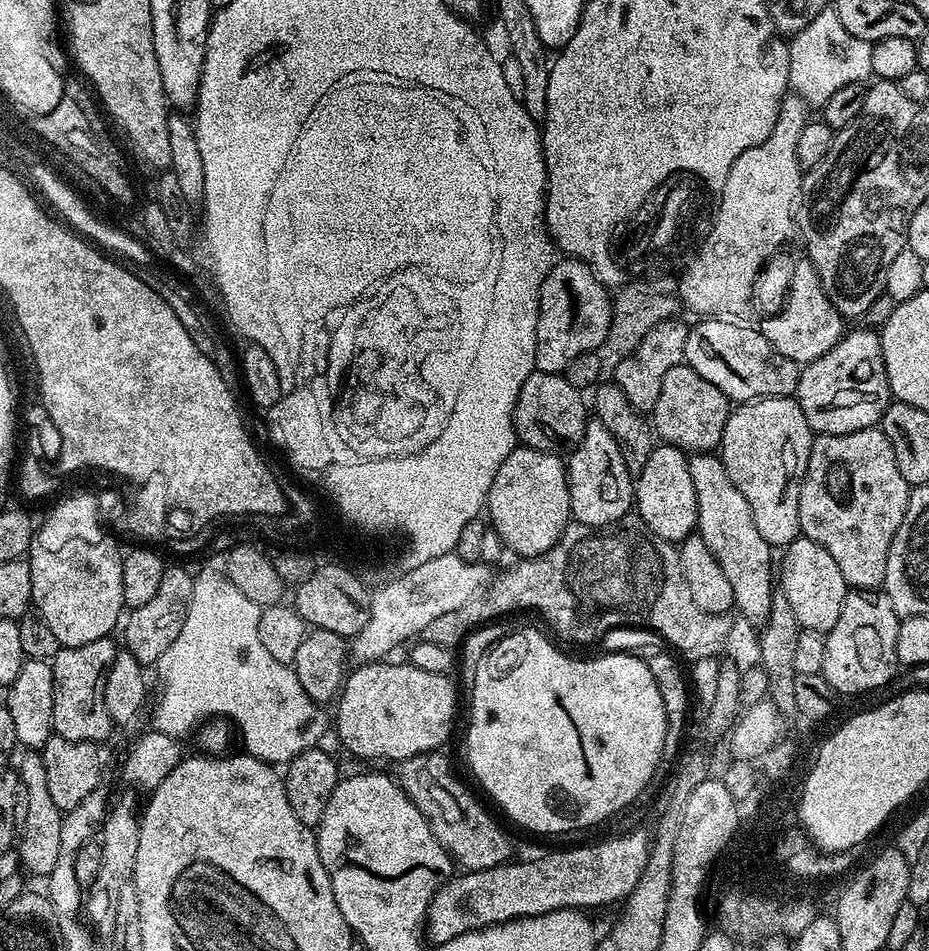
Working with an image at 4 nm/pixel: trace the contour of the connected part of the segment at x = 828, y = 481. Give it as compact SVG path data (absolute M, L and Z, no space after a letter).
M879 427L863 428L841 436L817 435L812 441L804 481L800 483L798 518L801 533L818 542L818 546L822 546L830 558L834 558L849 589L879 589L886 578L886 562L892 539L898 526L902 526L902 518L908 509L909 491L910 485L906 478L902 478L902 470L898 470L894 450Z

